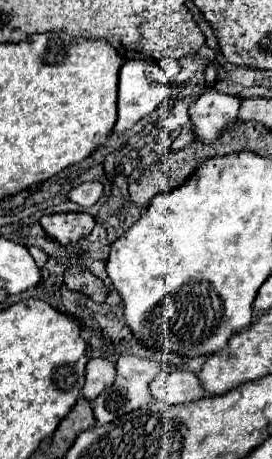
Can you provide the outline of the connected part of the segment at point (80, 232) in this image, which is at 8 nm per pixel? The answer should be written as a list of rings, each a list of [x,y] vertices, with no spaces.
[[[63,212],[41,218],[45,232],[61,244],[75,244],[95,228],[95,218],[85,212]]]

